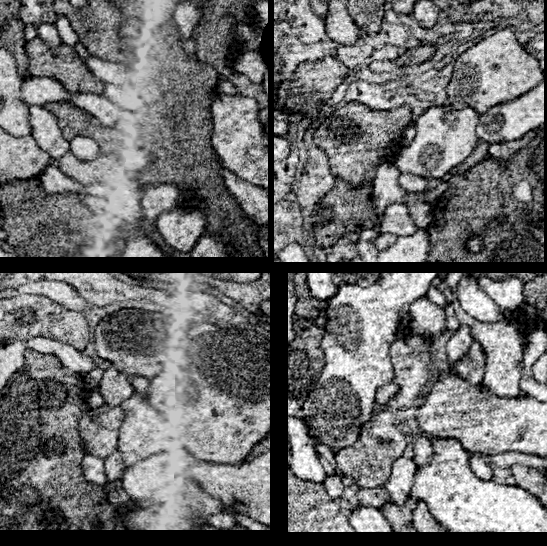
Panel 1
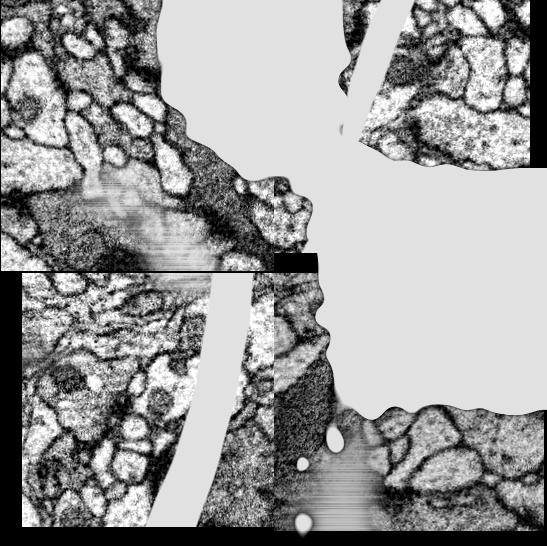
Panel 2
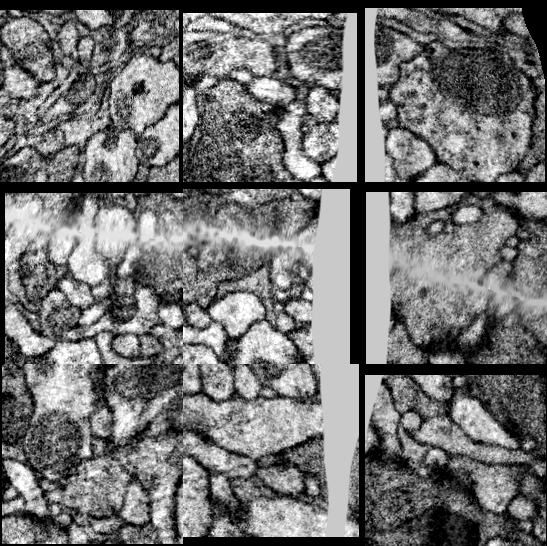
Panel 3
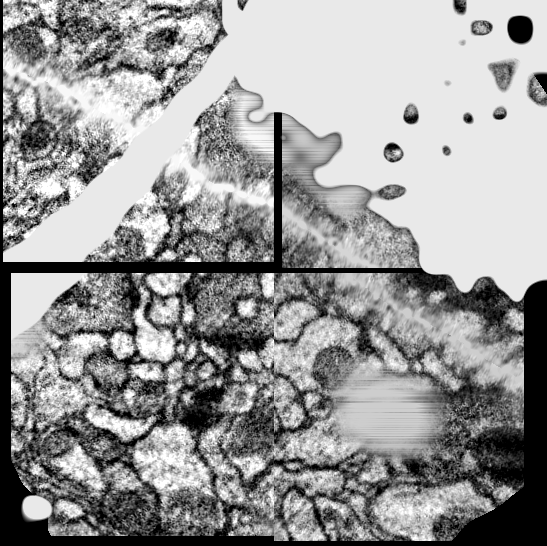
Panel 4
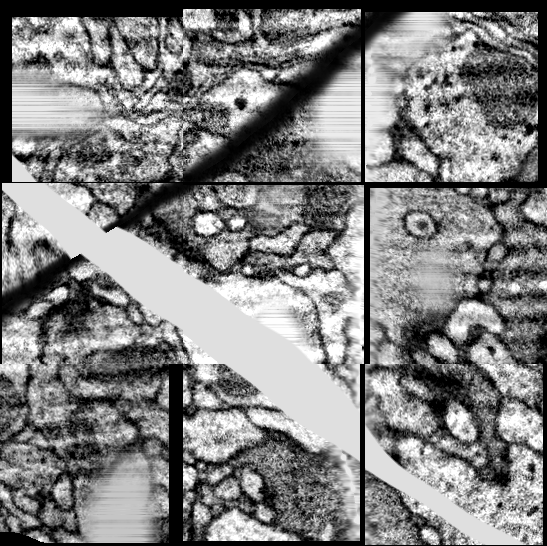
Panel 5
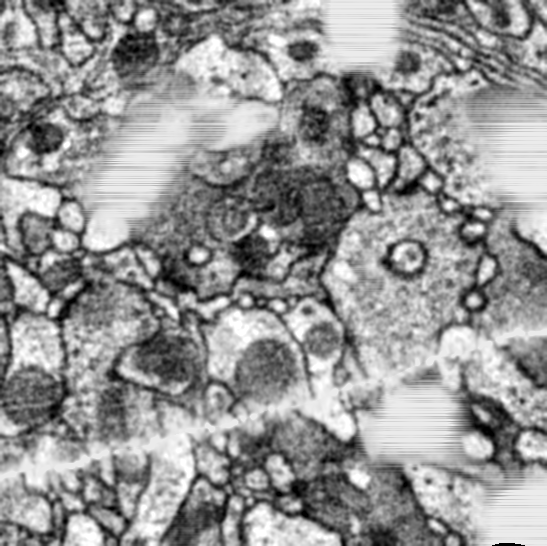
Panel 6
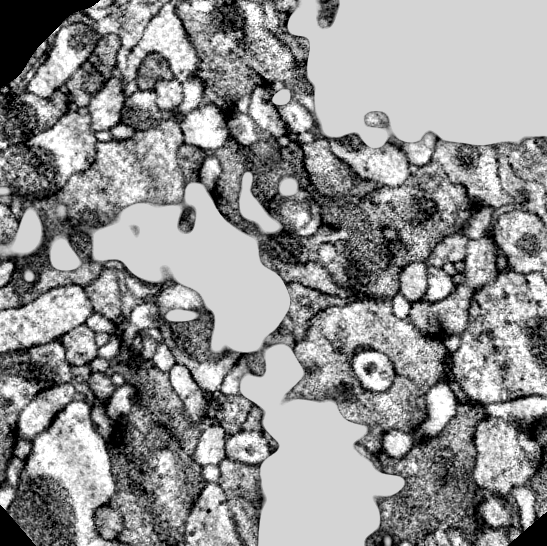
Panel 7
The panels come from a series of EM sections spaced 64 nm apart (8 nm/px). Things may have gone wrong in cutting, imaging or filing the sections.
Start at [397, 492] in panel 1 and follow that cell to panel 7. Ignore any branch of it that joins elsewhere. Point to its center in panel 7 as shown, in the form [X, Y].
[3, 274]

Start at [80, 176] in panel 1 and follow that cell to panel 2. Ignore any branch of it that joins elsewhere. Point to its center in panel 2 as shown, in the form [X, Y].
[139, 174]

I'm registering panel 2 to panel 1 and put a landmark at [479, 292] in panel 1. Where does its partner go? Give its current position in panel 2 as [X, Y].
[463, 6]

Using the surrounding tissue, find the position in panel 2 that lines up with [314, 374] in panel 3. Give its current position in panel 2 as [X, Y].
[69, 125]

